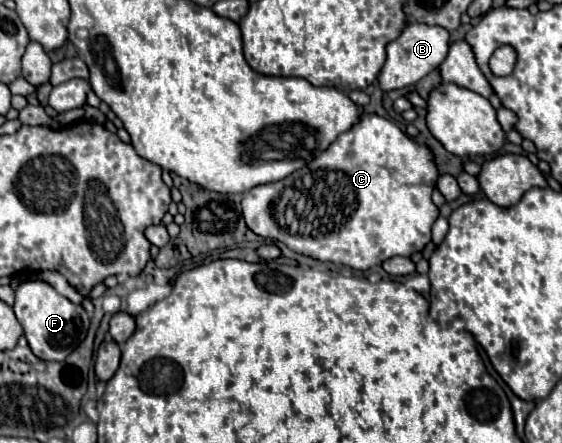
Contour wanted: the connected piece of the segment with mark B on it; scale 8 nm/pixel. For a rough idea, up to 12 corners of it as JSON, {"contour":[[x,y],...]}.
{"contour":[[407,23],[387,43],[381,91],[409,89],[437,69],[449,31]]}

